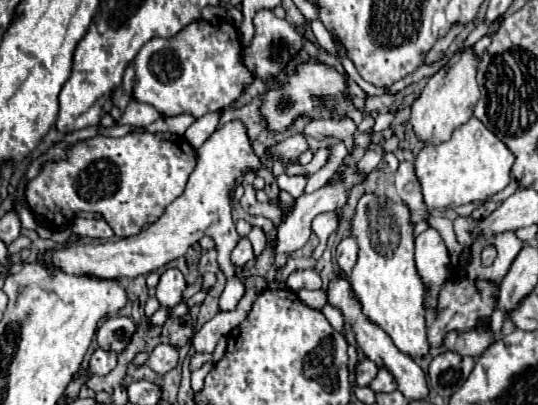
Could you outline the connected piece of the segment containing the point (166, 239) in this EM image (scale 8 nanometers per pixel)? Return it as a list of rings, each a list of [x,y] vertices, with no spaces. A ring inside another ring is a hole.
[[[240,120],[226,122],[216,128],[210,138],[196,150],[196,168],[188,178],[186,190],[178,196],[162,214],[162,218],[150,224],[136,236],[128,236],[122,240],[108,240],[100,244],[78,244],[62,250],[52,250],[42,256],[42,260],[50,266],[62,268],[68,274],[86,274],[96,278],[116,278],[116,280],[132,280],[140,274],[150,274],[152,270],[168,264],[174,258],[184,256],[189,247],[197,243],[201,237],[210,236],[218,248],[218,266],[226,276],[226,286],[220,296],[220,310],[234,310],[240,298],[246,294],[246,286],[236,276],[234,264],[230,262],[230,252],[240,240],[236,232],[232,214],[230,214],[230,192],[236,180],[246,172],[256,172],[262,168],[260,158],[254,154],[250,138],[246,134],[246,126]]]

